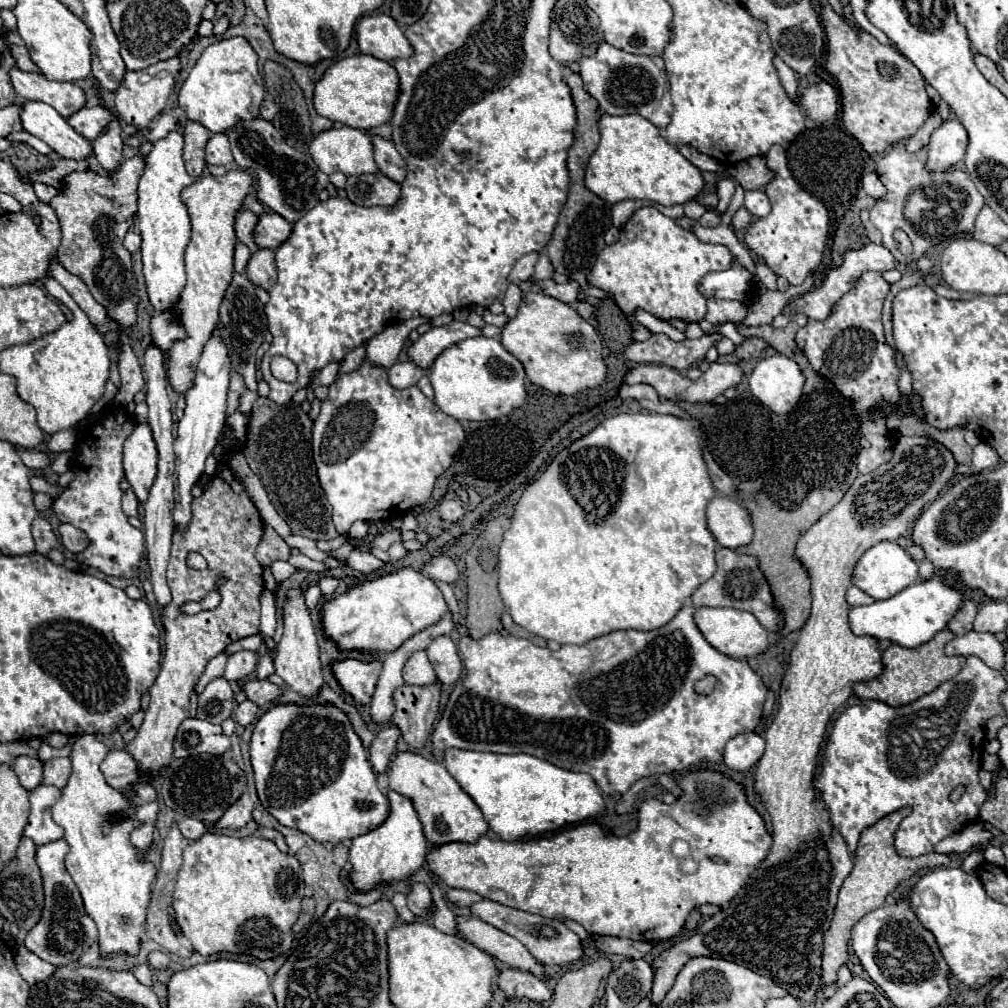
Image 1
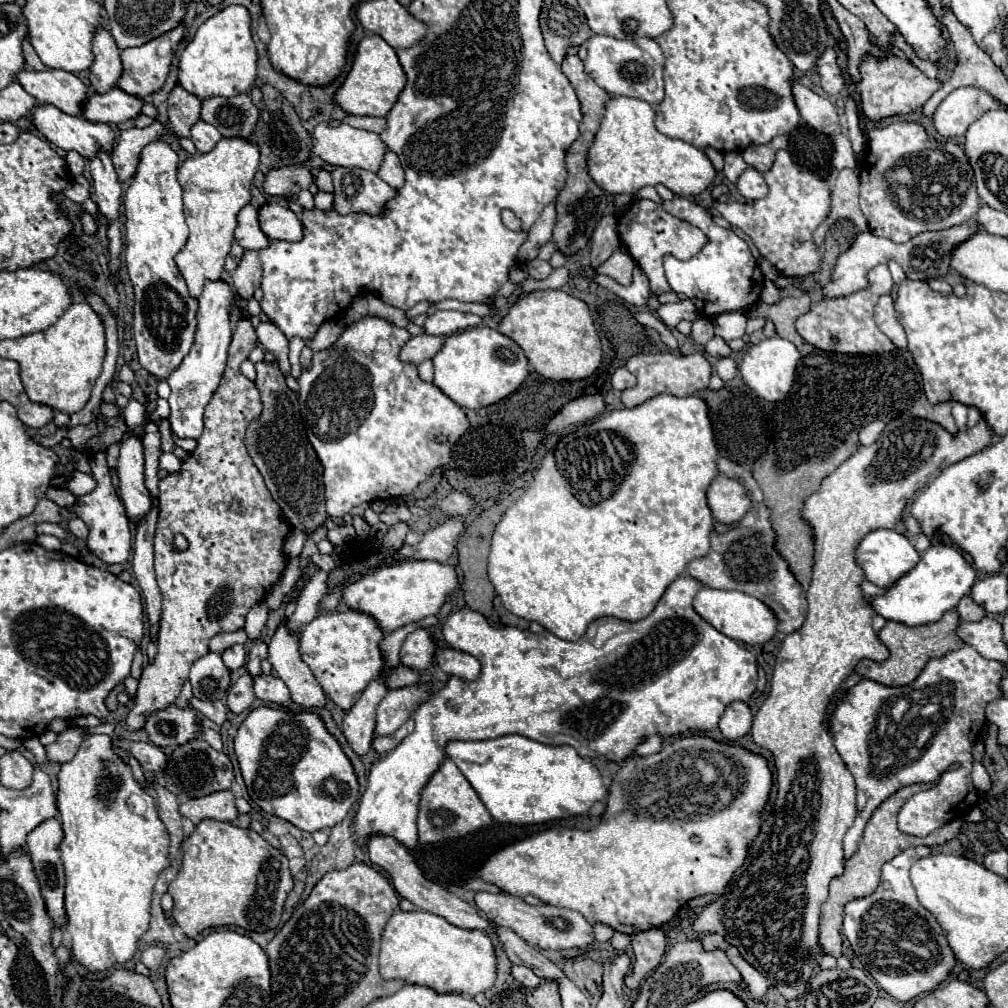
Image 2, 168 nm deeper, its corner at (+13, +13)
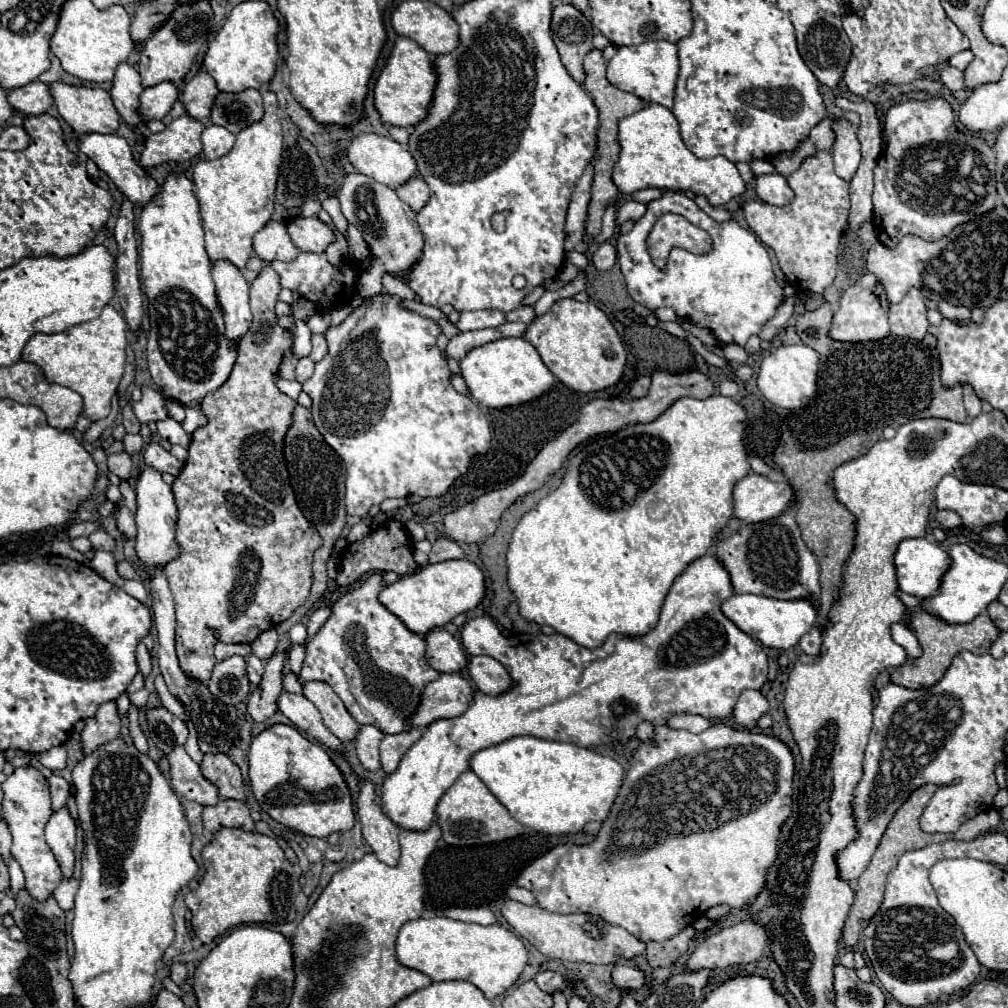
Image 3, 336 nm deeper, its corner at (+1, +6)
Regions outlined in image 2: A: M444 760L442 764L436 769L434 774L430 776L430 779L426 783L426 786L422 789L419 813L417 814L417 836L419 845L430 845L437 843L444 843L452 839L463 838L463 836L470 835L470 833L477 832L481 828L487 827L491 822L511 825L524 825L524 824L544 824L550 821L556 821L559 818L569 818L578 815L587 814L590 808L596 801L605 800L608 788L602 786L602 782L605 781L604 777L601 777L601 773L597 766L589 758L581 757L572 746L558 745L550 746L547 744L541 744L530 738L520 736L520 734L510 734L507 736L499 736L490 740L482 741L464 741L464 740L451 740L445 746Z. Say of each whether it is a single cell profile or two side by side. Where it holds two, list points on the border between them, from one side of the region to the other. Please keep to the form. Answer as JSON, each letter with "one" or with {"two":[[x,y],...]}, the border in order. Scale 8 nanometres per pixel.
{"A":{"two":[[446,757],[469,783],[493,820]]}}

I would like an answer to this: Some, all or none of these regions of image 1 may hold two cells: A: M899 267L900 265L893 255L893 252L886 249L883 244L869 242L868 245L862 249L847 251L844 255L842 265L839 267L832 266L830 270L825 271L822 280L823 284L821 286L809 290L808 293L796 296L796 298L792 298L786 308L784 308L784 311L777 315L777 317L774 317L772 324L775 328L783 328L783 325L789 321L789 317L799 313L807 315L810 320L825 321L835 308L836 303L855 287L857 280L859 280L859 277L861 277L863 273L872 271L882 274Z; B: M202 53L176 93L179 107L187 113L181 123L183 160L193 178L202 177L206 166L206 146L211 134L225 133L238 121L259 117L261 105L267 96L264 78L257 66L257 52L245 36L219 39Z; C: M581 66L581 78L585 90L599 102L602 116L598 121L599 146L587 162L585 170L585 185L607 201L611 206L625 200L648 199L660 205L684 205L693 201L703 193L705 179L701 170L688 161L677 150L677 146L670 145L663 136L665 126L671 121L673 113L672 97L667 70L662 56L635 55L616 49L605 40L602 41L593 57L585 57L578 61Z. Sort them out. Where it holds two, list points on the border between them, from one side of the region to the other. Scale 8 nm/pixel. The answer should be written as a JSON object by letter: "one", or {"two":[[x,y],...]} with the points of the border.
{"A":"one","B":{"two":[[185,118],[200,122],[210,134]]},"C":{"two":[[602,114],[619,115],[637,112],[662,131]]}}

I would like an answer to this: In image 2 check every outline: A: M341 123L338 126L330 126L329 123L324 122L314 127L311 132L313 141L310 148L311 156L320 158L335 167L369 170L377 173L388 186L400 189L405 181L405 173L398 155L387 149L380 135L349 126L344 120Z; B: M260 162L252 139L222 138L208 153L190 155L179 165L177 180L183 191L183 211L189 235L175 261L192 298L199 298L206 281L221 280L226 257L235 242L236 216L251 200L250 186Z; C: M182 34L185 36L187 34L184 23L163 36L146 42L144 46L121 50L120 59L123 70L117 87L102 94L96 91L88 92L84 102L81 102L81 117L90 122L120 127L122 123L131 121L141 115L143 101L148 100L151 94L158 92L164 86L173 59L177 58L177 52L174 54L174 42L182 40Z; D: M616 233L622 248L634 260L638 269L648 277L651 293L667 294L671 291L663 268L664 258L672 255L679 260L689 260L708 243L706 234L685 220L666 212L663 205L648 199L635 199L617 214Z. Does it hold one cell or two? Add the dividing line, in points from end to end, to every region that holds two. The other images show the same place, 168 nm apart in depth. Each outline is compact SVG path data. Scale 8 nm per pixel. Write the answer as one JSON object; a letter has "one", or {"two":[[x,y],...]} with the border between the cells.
{"A":{"two":[[387,149],[383,153],[383,158],[376,170],[377,172]]},"B":"one","C":{"two":[[116,87],[127,93],[134,94],[143,100]]},"D":"one"}

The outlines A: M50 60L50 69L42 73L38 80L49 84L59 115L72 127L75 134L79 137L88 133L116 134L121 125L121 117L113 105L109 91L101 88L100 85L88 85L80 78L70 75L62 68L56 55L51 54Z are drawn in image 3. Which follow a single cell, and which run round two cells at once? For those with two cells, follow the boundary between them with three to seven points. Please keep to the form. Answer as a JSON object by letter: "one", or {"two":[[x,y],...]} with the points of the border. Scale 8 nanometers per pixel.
{"A":{"two":[[49,84],[57,81],[77,85],[86,84]]}}

